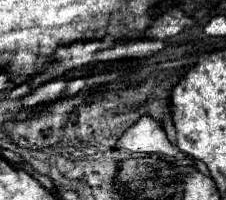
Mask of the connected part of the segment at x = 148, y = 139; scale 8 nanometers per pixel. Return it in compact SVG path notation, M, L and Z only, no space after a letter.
M144 115L134 125L130 125L126 133L116 141L116 149L124 149L130 153L144 153L144 155L160 155L166 159L176 159L178 163L188 161L170 143L162 125L150 115Z

